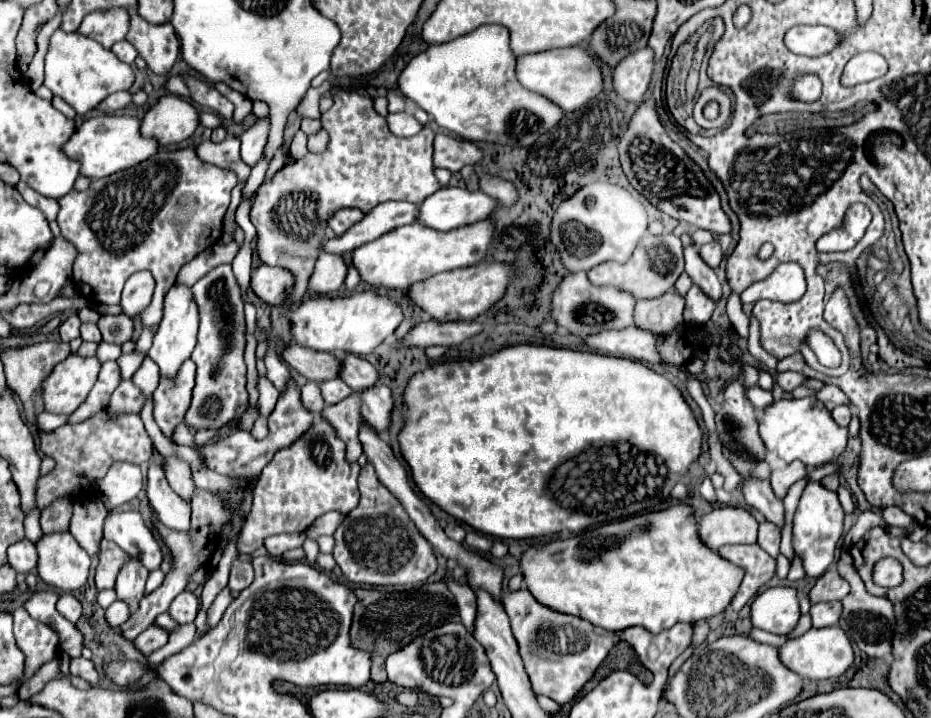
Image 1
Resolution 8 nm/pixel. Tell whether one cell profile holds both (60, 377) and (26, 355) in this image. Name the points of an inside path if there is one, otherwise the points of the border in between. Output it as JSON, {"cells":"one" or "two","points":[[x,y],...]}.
{"cells":"two","points":[[44,410],[44,404],[42,399],[40,399],[39,393],[41,384],[52,372],[52,369],[59,362],[66,360],[72,353]]}

